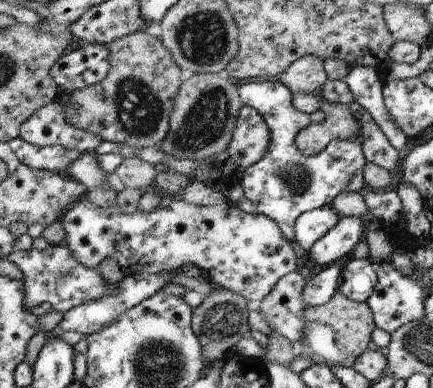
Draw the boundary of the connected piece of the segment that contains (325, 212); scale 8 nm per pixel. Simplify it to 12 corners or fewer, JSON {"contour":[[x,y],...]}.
{"contour":[[331,205],[305,212],[295,241],[311,251],[341,216]]}

